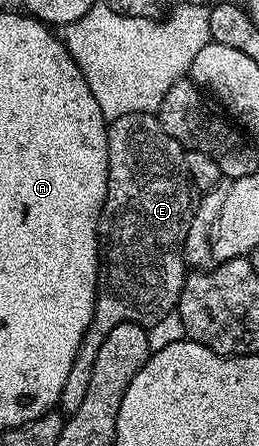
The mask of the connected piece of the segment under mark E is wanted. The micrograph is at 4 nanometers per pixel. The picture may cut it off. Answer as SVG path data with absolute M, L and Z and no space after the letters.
M151 112L127 114L123 118L112 121L108 125L107 131L109 133L109 181L107 182L105 204L101 208L101 219L97 222L97 238L99 241L97 305L93 311L89 328L85 332L85 340L81 343L81 349L77 351L75 362L71 366L71 371L67 374L67 382L63 382L63 394L59 401L59 408L65 414L72 414L75 410L79 410L79 406L83 402L83 397L87 394L87 382L91 382L91 370L95 366L95 358L99 354L99 346L103 346L103 338L107 338L107 334L111 334L111 330L115 326L119 326L128 320L137 322L143 318L144 323L150 325L159 322L159 318L163 318L168 312L174 311L177 307L177 299L181 297L181 291L185 285L187 275L187 261L184 254L185 239L189 233L189 223L193 221L195 215L195 192L190 185L189 175L185 169L186 149L182 148L179 142L175 142L175 138L171 138L171 134L167 134L167 130L163 130L163 126L157 121L156 115Z

